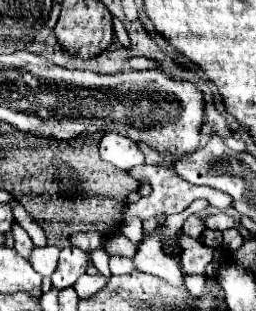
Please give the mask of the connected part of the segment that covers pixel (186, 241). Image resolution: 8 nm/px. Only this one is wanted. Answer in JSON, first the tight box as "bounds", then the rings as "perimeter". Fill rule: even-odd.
{"bounds":[176,234,214,274],"perimeter":[[[184,234],[177,235],[176,244],[182,250],[182,254],[180,254],[182,256],[182,262],[180,264],[182,264],[184,272],[204,274],[204,266],[212,260],[214,250]]]}

